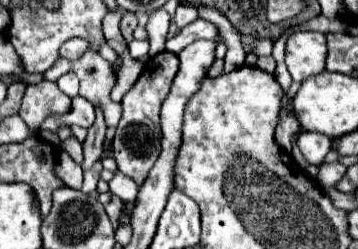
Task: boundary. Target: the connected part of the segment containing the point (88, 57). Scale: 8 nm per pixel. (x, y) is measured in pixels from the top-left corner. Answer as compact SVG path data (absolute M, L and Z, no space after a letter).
M86 49L86 53L76 61L58 59L43 75L44 79L56 82L61 75L70 71L76 73L80 79L80 95L86 97L90 103L102 107L106 127L116 127L120 121L122 107L120 103L114 103L108 95L108 91L116 83L116 73L108 65L108 61L100 53Z

